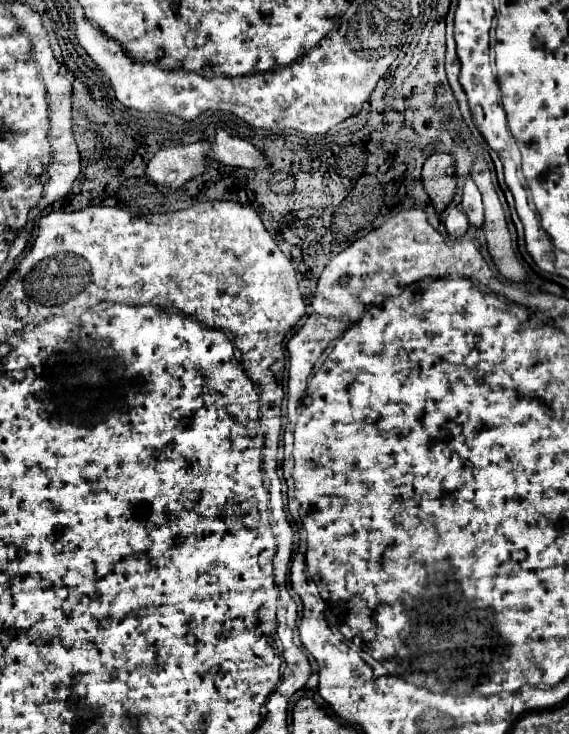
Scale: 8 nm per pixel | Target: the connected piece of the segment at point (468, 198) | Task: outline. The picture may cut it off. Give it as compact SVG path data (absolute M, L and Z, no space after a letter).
M470 176L466 178L466 184L462 188L462 208L468 214L470 224L482 226L482 222L484 222L482 198L480 198L480 190L476 188L476 184L474 184L474 180Z

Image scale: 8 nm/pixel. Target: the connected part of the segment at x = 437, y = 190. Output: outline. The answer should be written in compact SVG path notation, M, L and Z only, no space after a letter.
M432 154L422 168L422 184L436 212L442 212L454 198L456 174L450 154Z

